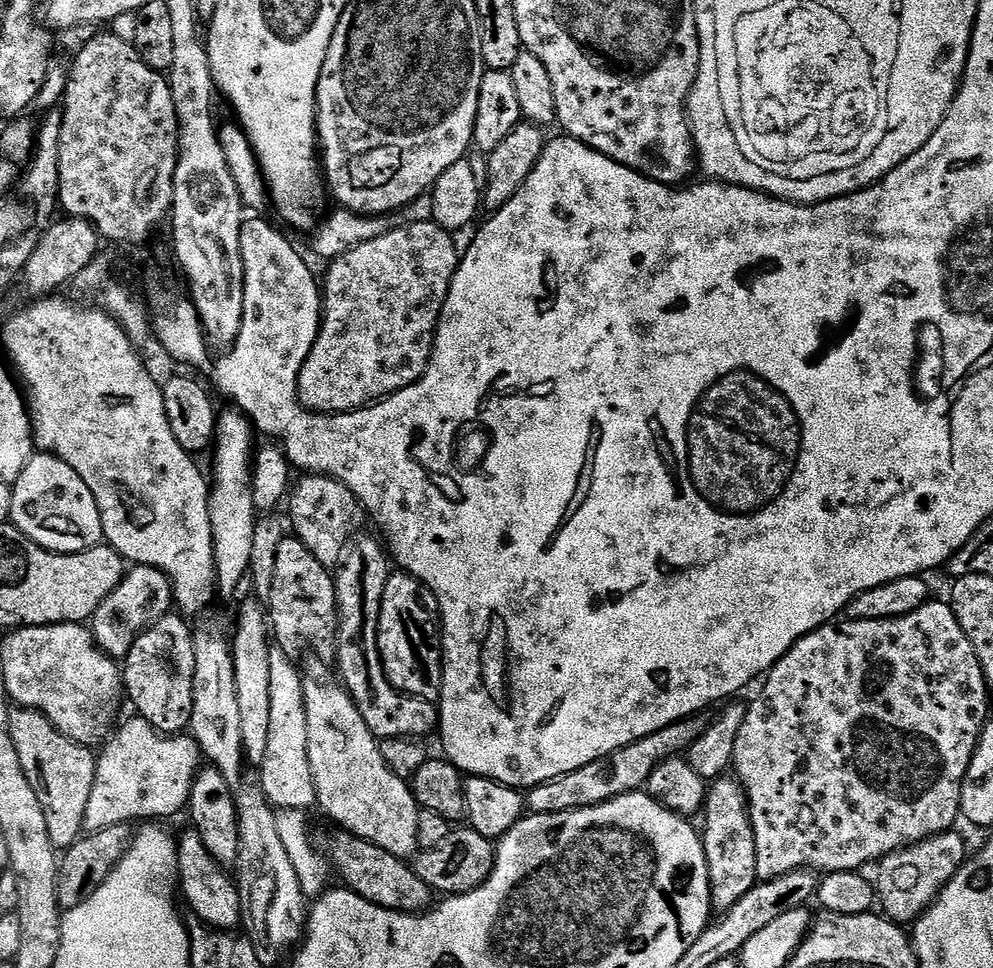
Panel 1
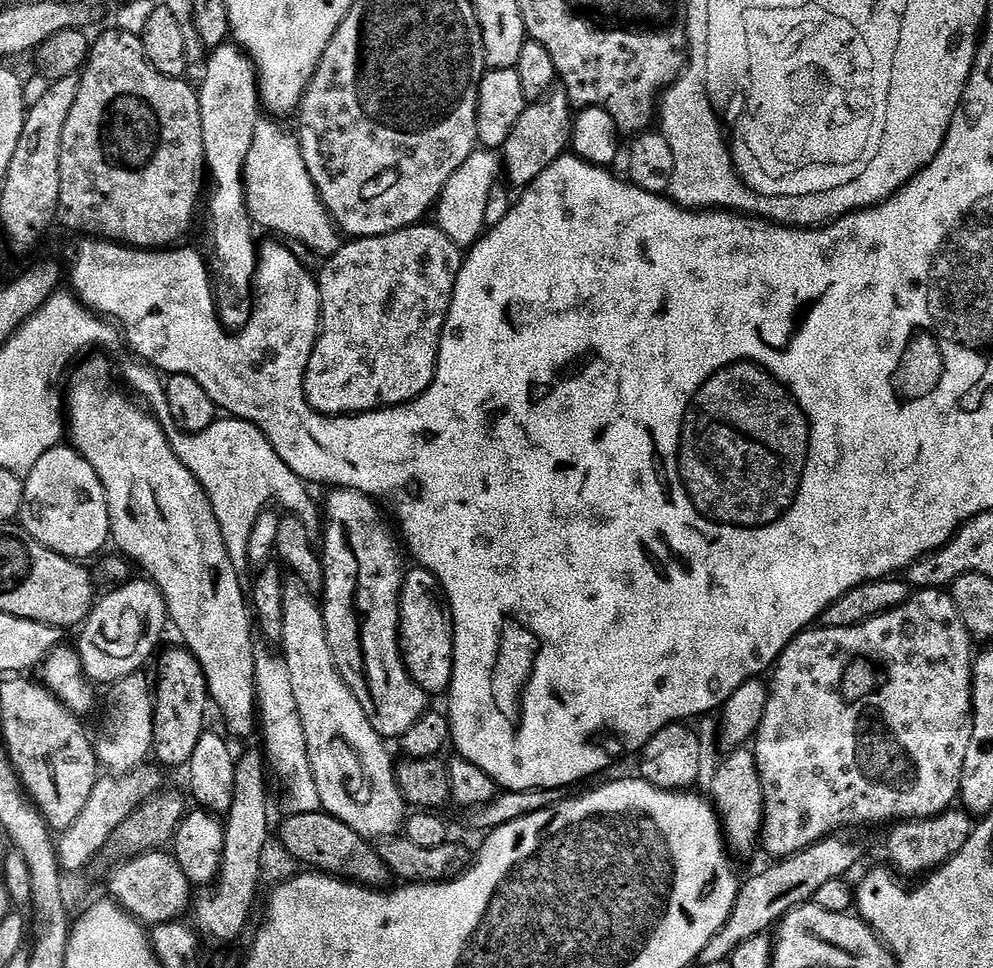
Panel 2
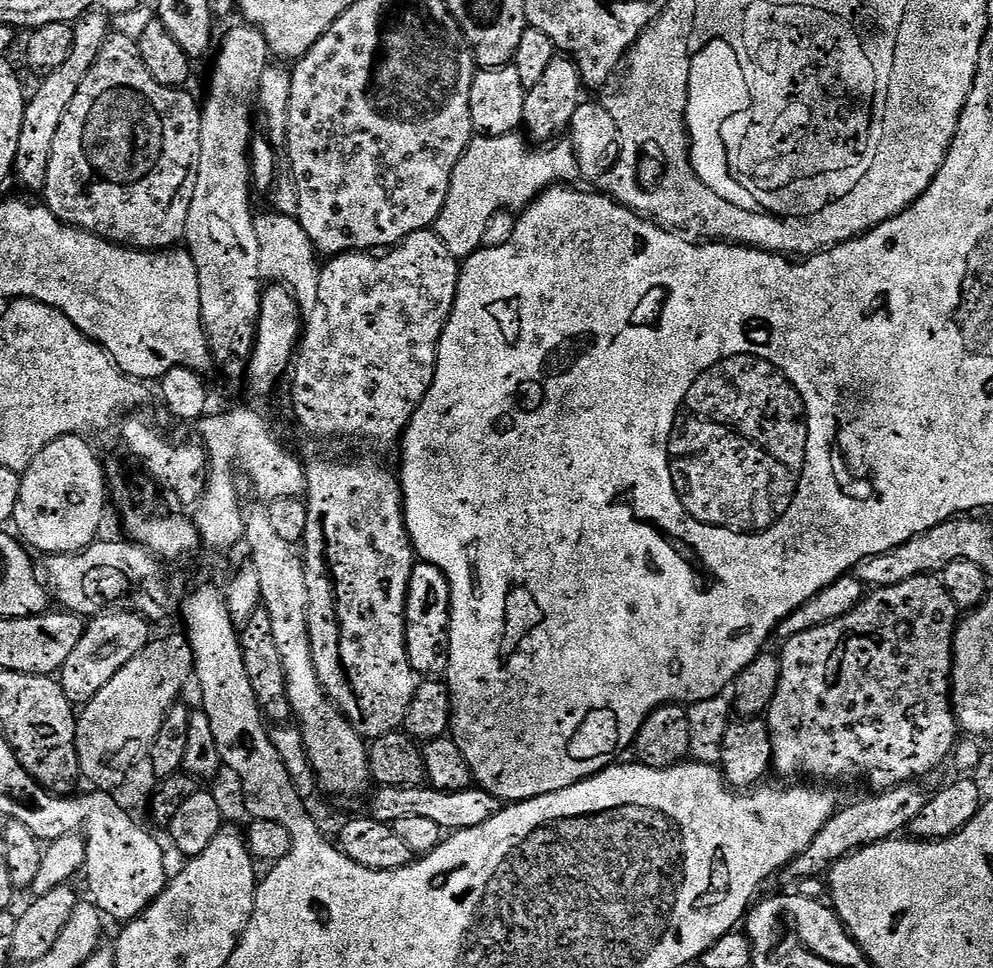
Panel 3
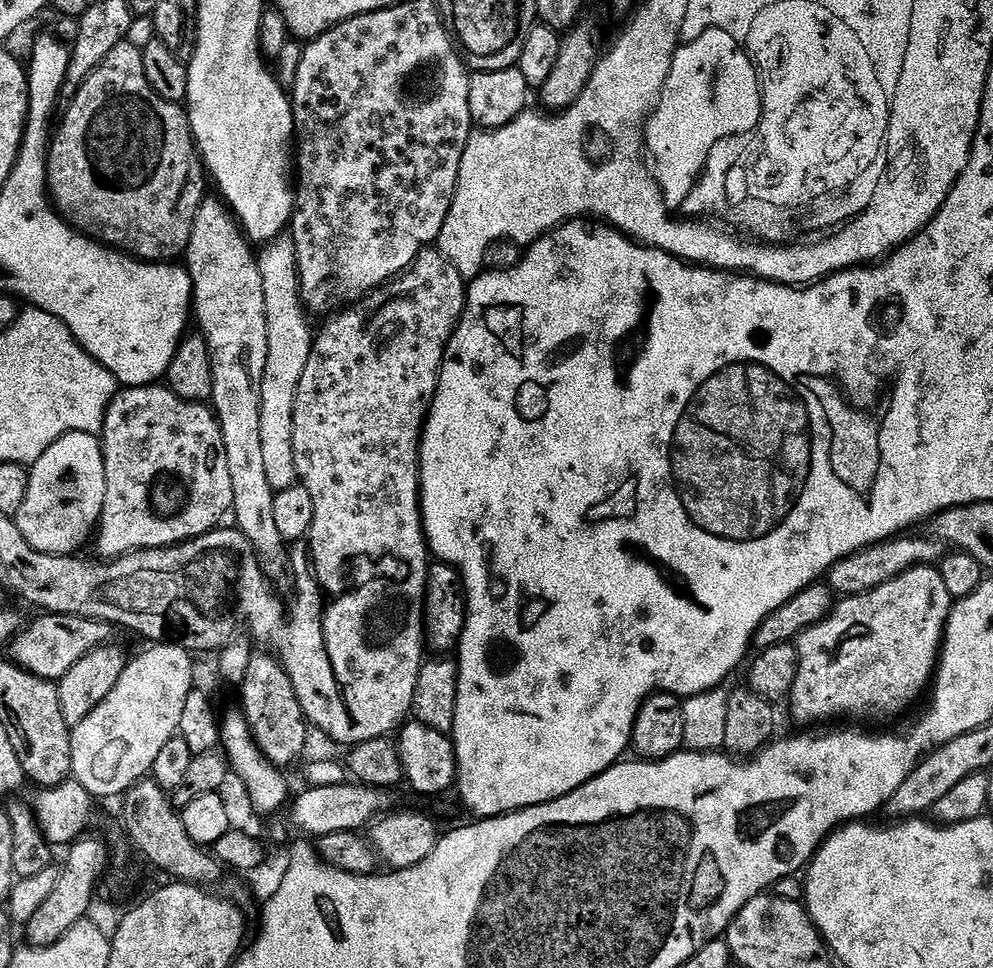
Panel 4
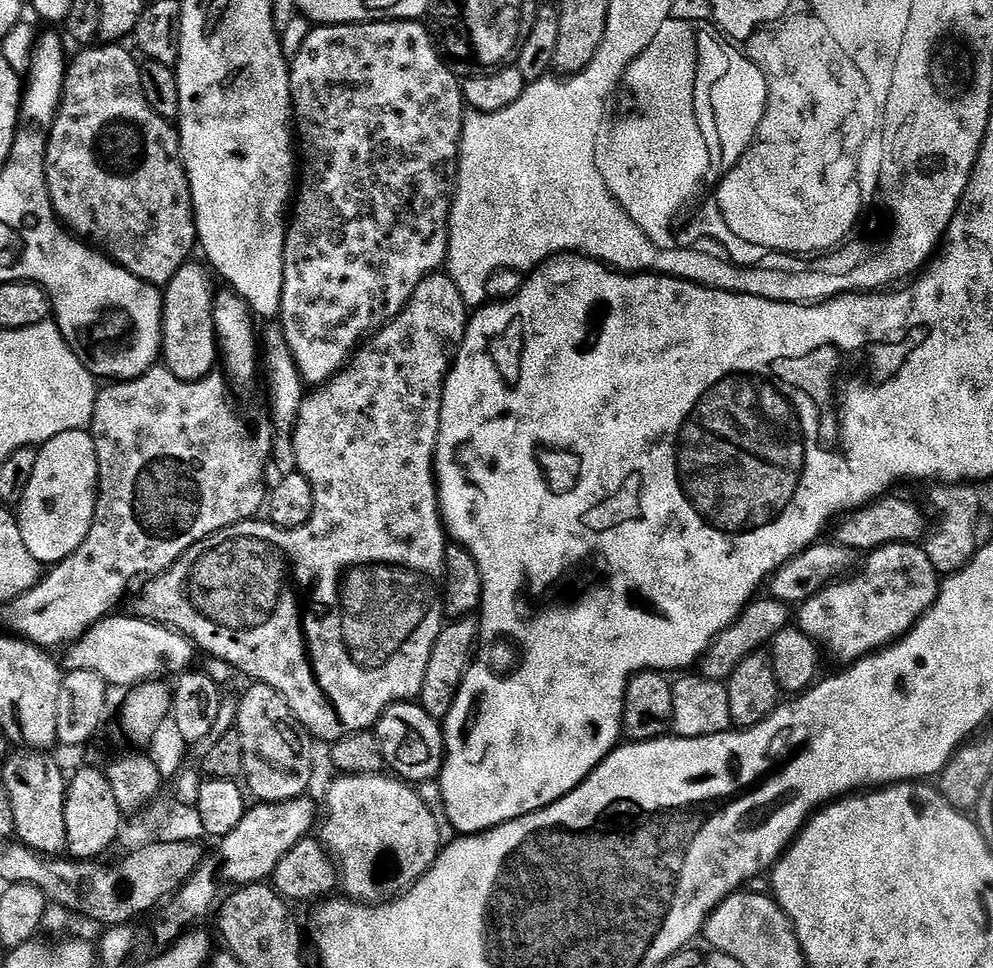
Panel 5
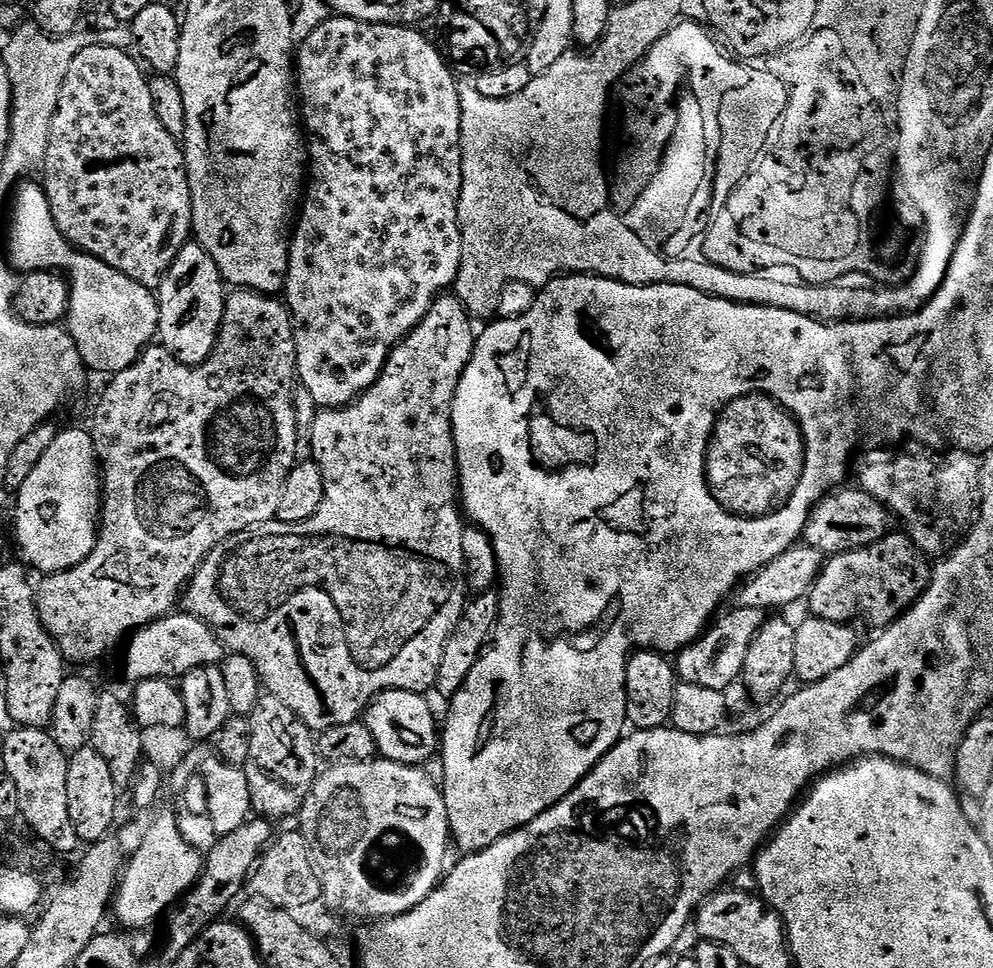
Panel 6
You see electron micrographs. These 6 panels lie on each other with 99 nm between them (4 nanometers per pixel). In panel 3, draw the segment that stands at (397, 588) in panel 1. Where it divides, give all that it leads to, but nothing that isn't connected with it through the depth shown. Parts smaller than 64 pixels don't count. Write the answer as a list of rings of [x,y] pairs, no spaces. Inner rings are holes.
[[[417,563],[410,574],[406,622],[406,646],[412,668],[420,678],[440,678],[450,666],[450,618],[452,617],[452,591],[446,574],[433,564]]]

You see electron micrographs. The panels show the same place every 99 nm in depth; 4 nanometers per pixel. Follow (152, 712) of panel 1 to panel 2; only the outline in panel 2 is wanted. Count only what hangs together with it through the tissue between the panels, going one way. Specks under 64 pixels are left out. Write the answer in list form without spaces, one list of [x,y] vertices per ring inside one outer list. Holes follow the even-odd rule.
[[[182,646],[166,651],[158,662],[158,684],[155,683],[152,694],[153,744],[154,758],[164,766],[174,768],[185,767],[198,744],[198,738],[205,731],[204,716],[206,706],[209,707],[210,697],[208,684],[200,664],[191,652]]]

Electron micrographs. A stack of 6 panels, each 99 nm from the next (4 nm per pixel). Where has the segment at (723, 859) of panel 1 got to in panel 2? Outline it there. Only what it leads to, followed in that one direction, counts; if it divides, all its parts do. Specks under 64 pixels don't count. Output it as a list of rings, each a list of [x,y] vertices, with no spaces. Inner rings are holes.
[[[748,746],[725,751],[715,771],[714,782],[706,792],[720,818],[727,847],[733,853],[748,852],[755,844],[757,847],[764,826],[764,795],[755,751]]]

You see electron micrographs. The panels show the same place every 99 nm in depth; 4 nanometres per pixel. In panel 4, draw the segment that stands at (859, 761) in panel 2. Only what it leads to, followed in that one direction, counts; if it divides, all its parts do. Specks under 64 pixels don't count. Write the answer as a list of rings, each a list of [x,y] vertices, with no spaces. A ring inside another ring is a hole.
[[[918,564],[907,568],[900,576],[887,580],[885,584],[872,588],[869,592],[859,592],[857,596],[845,596],[835,605],[834,611],[807,628],[796,637],[794,643],[798,654],[798,672],[794,674],[794,684],[790,697],[792,716],[800,724],[812,724],[815,720],[824,720],[827,716],[836,716],[839,712],[881,712],[884,716],[896,716],[900,708],[904,708],[920,691],[933,683],[934,673],[940,659],[940,650],[944,642],[944,627],[948,625],[948,615],[952,613],[954,597],[946,590],[946,582],[942,582],[939,567],[930,564]]]

